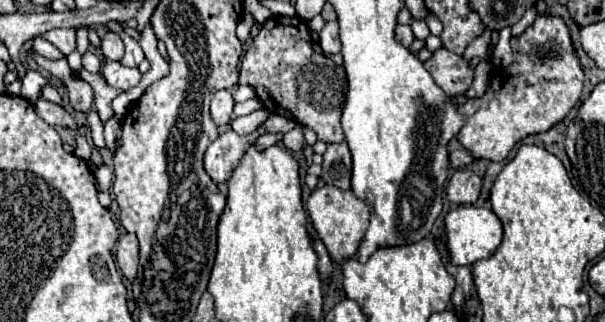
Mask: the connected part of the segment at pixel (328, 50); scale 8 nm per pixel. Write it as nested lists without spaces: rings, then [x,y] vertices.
[[[328,21],[326,27],[320,31],[320,47],[326,55],[334,55],[340,53],[340,37],[338,37],[338,23],[336,21]]]

